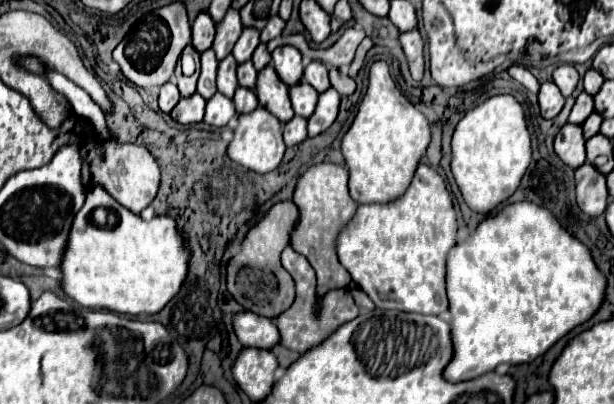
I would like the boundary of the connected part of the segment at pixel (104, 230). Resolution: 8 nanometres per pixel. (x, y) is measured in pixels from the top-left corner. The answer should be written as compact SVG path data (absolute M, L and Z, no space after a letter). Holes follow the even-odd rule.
M95 188L71 222L59 268L61 290L83 308L105 308L127 316L155 314L181 288L187 272L187 250L173 218L141 220L111 200L103 188ZM97 210L107 210L107 220L99 220Z

